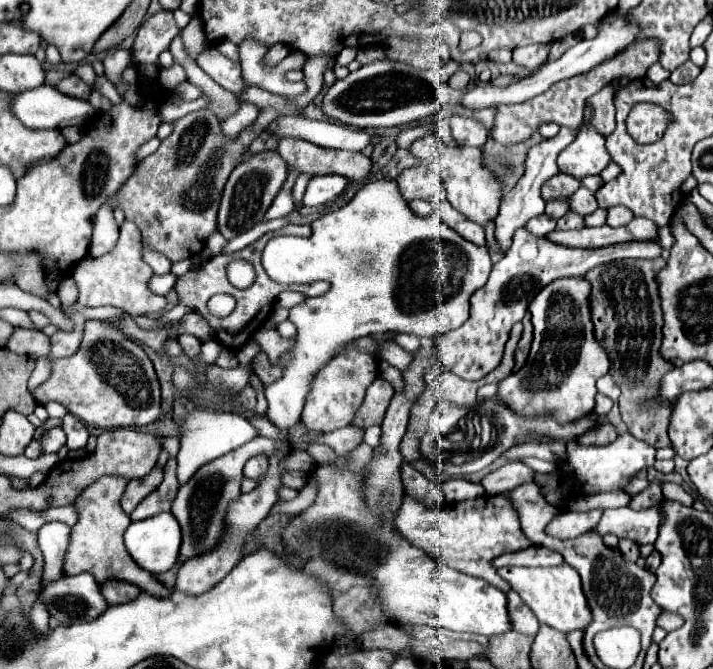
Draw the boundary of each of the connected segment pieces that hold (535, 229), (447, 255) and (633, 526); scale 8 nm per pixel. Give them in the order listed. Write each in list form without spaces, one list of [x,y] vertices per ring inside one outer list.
[[[541,213],[541,215],[533,217],[533,219],[529,219],[529,223],[527,223],[525,227],[527,227],[531,233],[535,233],[535,235],[547,235],[549,231],[555,229],[555,223],[557,223],[557,221],[555,221],[553,217]]]
[[[379,179],[363,185],[355,197],[341,209],[321,217],[321,227],[313,225],[311,237],[273,237],[261,257],[265,273],[283,285],[309,283],[309,281],[329,281],[331,289],[313,299],[305,299],[301,305],[291,309],[291,323],[297,327],[297,343],[293,345],[293,357],[287,363],[283,377],[265,387],[265,397],[269,403],[267,419],[279,427],[283,435],[299,423],[299,415],[305,405],[305,397],[311,389],[311,379],[315,373],[335,357],[335,351],[353,339],[365,335],[383,333],[413,333],[417,337],[433,337],[451,329],[461,327],[469,317],[469,297],[485,285],[491,259],[487,247],[479,247],[463,239],[457,231],[443,223],[439,215],[421,217],[415,215],[407,201],[401,197],[399,187],[393,179]]]
[[[661,503],[643,511],[621,507],[621,509],[605,509],[595,531],[599,531],[601,535],[617,533],[617,537],[629,537],[645,545],[645,543],[655,543],[661,523],[663,523]]]

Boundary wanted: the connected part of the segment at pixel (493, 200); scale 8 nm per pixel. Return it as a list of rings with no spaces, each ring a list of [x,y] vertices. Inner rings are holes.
[[[441,147],[439,159],[439,175],[445,183],[446,192],[449,193],[449,203],[461,211],[467,219],[487,225],[491,217],[497,215],[501,185],[493,179],[493,173],[483,165],[483,153],[479,147]]]

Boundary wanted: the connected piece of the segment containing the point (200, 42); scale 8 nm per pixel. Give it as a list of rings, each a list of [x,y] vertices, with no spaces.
[[[195,15],[189,21],[189,25],[181,31],[181,37],[183,37],[185,51],[191,59],[197,59],[197,55],[209,47],[209,43],[205,43],[205,31],[201,27],[201,17],[199,15]]]

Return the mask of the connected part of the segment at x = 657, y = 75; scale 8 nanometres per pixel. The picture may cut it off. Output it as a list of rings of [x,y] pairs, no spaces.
[[[651,65],[649,71],[647,71],[647,77],[653,81],[653,83],[661,83],[665,79],[669,79],[669,71],[665,71],[661,65]]]

